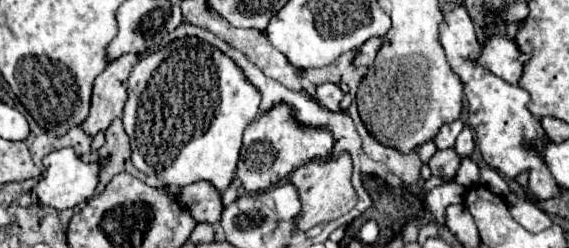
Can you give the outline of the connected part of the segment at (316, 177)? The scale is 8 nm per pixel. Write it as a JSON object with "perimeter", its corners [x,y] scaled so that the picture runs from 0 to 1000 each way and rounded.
{"perimeter":[[[601,617],[594,641],[587,625],[580,625],[573,641],[545,641],[531,673],[524,673],[510,722],[531,786],[531,867],[520,899],[520,923],[541,931],[545,915],[552,915],[559,899],[576,899],[576,891],[594,883],[598,867],[612,859],[629,810],[629,786],[626,786],[615,722],[619,722],[615,617]]]}

